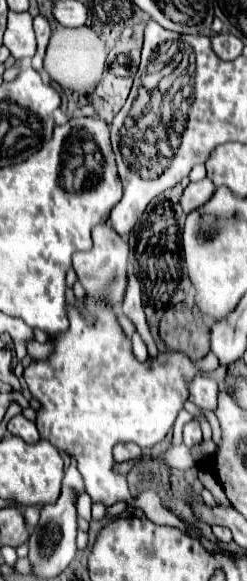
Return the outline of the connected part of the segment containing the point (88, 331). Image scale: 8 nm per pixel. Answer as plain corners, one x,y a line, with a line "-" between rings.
86,302
88,312
92,312
98,322
96,326
86,326
82,316
68,306
70,312
70,328
62,336
54,338
56,350
46,362
36,362
24,370
26,384
36,400
40,400
42,408
38,410
38,432
44,440
54,444
58,450
68,452
78,460
78,470
84,478
86,492
92,496
94,502
104,502
106,506
112,506
114,502
130,502
130,490
128,482
122,476
112,474
112,448
120,442
136,442
141,449
151,448
164,440
168,430
172,428
178,412
182,410
182,404
188,398
188,382
198,372
210,372
220,366
218,358
210,352
204,360
198,360
196,364
188,360
182,352
168,352
158,354
156,360
139,362
132,353
130,340
122,334
116,314
110,308
102,308
102,304

